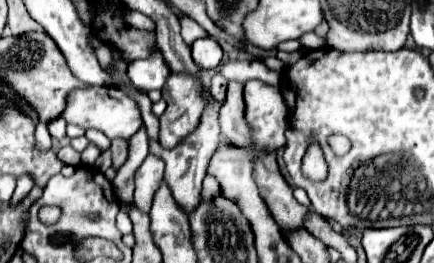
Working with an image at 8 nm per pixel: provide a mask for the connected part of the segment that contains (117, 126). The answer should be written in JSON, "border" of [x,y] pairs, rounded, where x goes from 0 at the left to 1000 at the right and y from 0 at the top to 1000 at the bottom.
{"border":[[[226,327],[171,342],[157,365],[157,403],[143,426],[147,456],[189,487],[221,487],[249,525],[290,525],[290,388],[253,395],[253,342],[272,327]]]}

